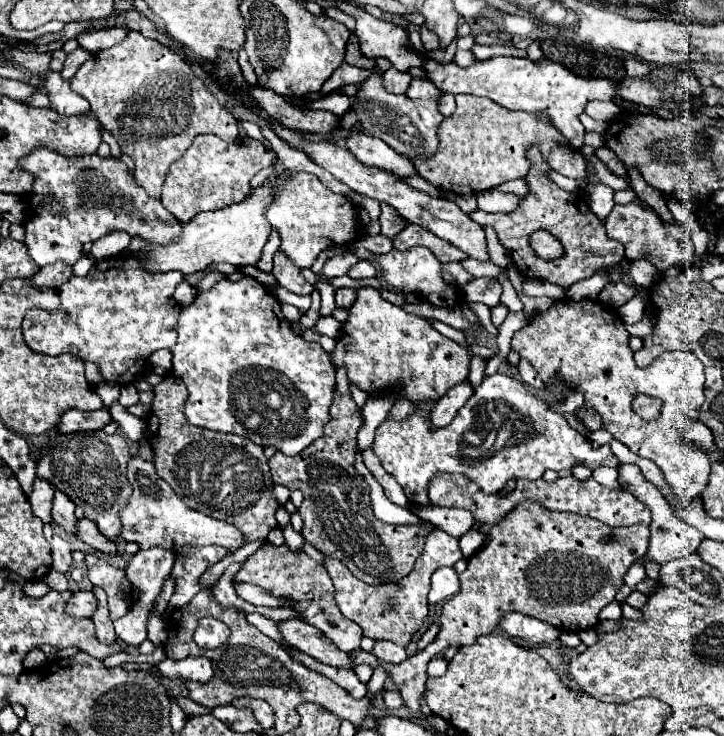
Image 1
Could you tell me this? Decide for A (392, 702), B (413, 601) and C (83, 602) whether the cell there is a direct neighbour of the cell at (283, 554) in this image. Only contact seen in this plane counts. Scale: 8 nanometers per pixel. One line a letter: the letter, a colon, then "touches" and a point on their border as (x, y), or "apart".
A: apart
B: touches (336, 603)
C: apart

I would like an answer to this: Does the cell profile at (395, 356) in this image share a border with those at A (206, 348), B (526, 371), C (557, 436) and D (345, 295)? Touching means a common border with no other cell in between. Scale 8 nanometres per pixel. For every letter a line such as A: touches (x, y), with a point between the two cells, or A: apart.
A: touches (331, 362)
B: apart
C: touches (424, 399)
D: touches (354, 299)

